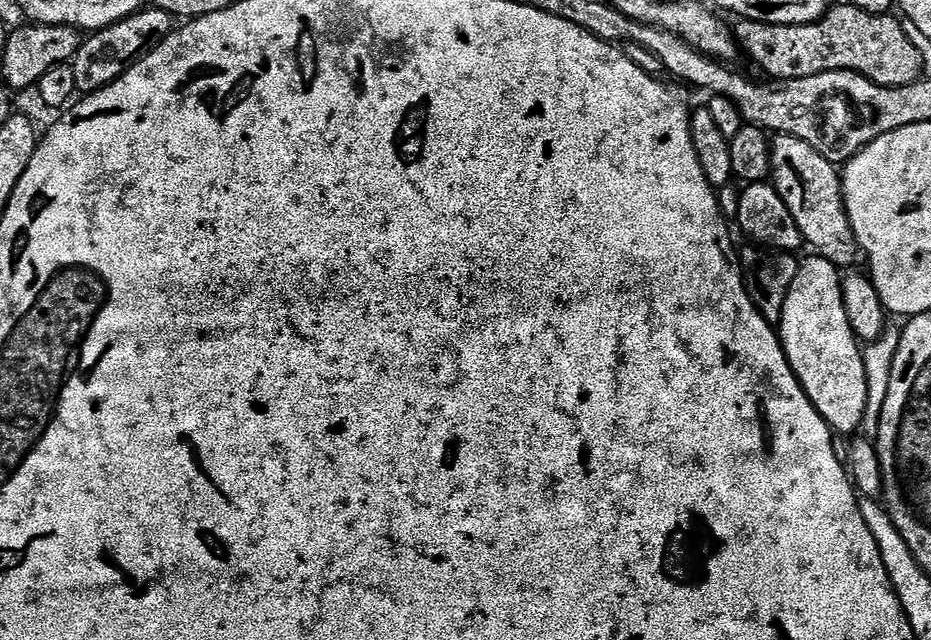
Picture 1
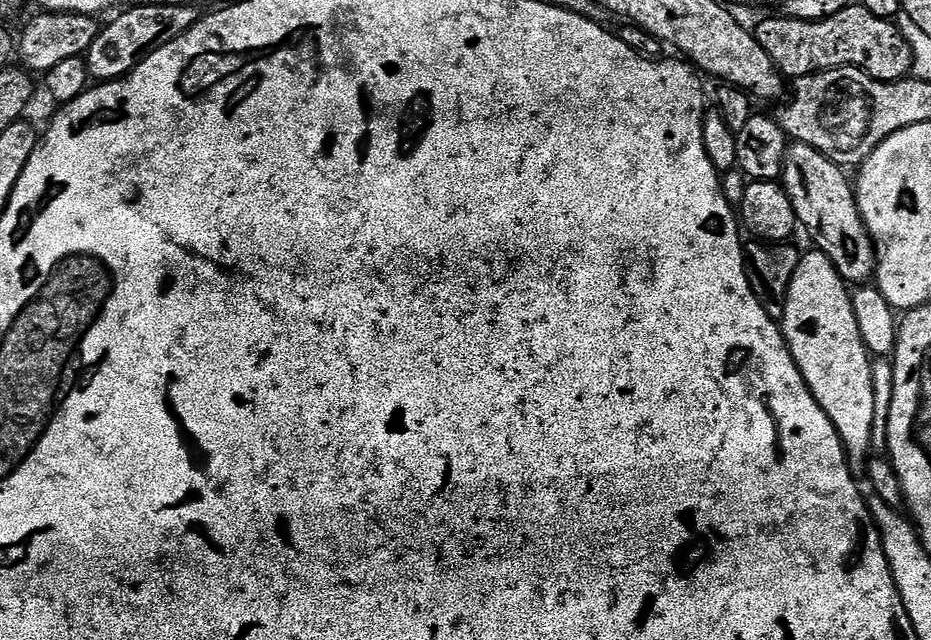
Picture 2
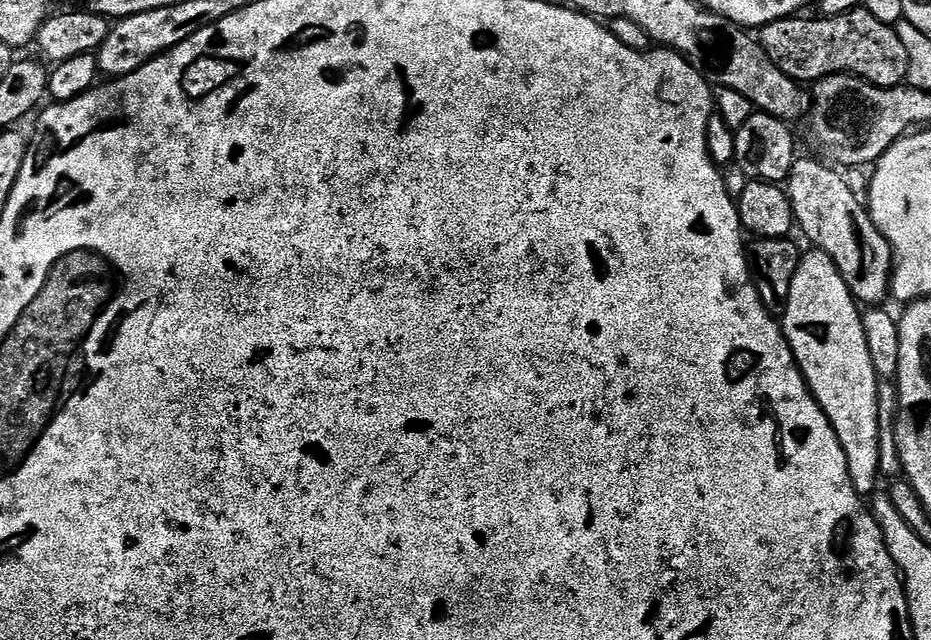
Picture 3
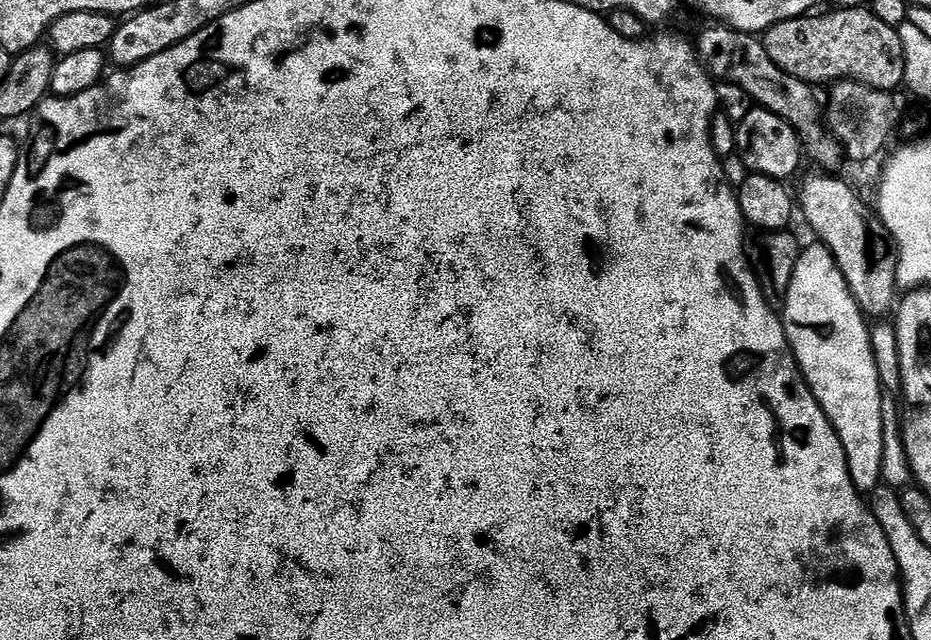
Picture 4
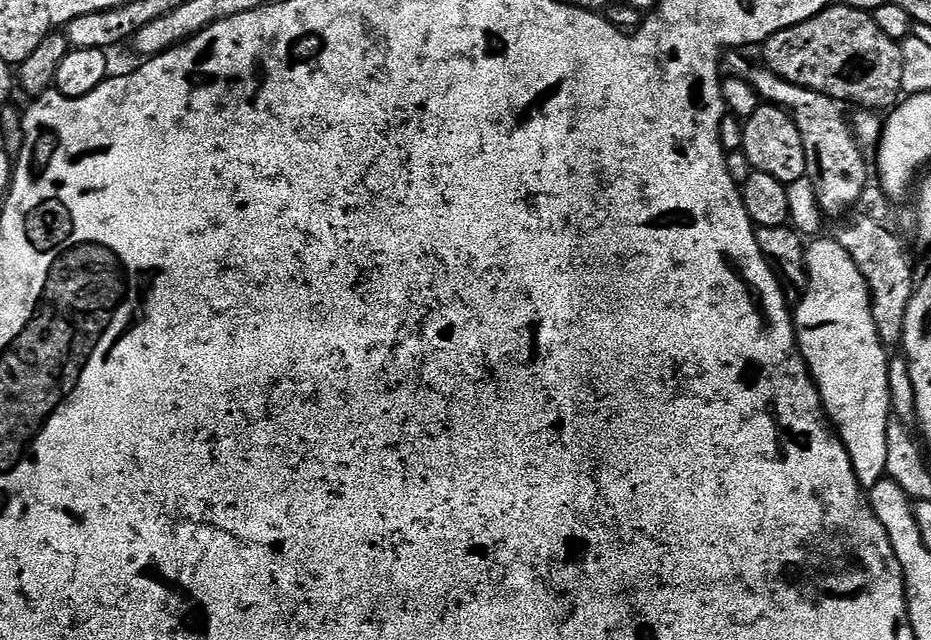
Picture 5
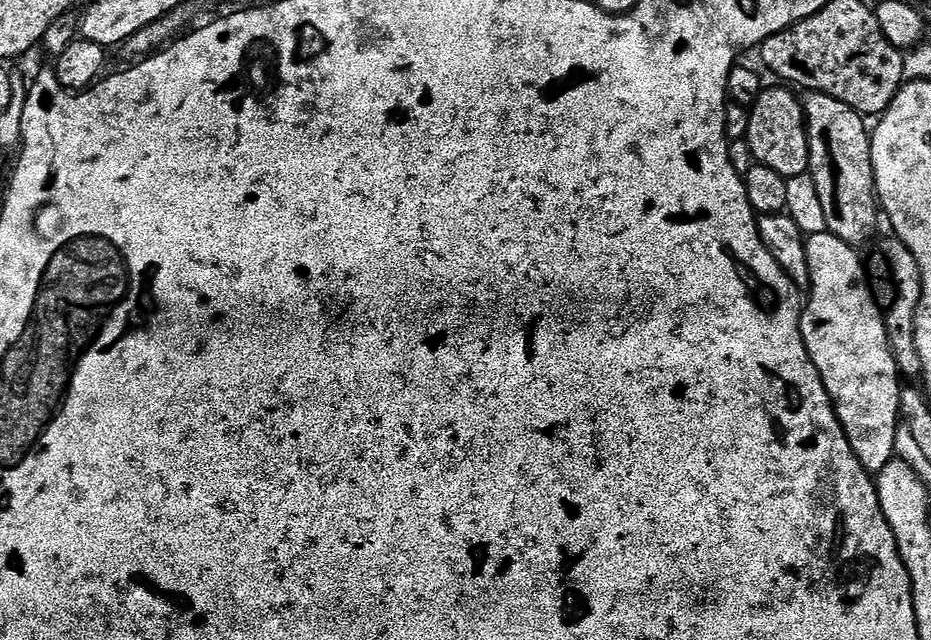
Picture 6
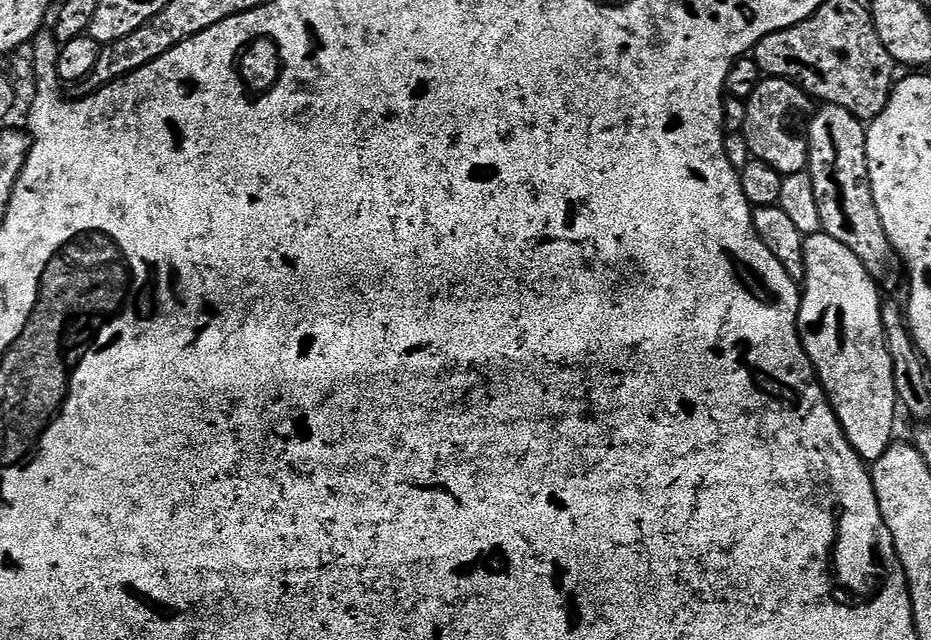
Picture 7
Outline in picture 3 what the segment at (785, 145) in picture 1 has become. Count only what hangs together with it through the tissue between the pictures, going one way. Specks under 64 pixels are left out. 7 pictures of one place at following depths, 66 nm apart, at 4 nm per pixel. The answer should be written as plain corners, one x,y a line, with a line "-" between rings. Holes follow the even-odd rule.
797,159
792,175
786,181
795,223
804,227
815,247
830,254
846,286
861,305
883,305
883,300
889,299
892,286
892,247
876,228
861,197
859,200
855,190
835,172
835,167
832,168
827,168
820,160

